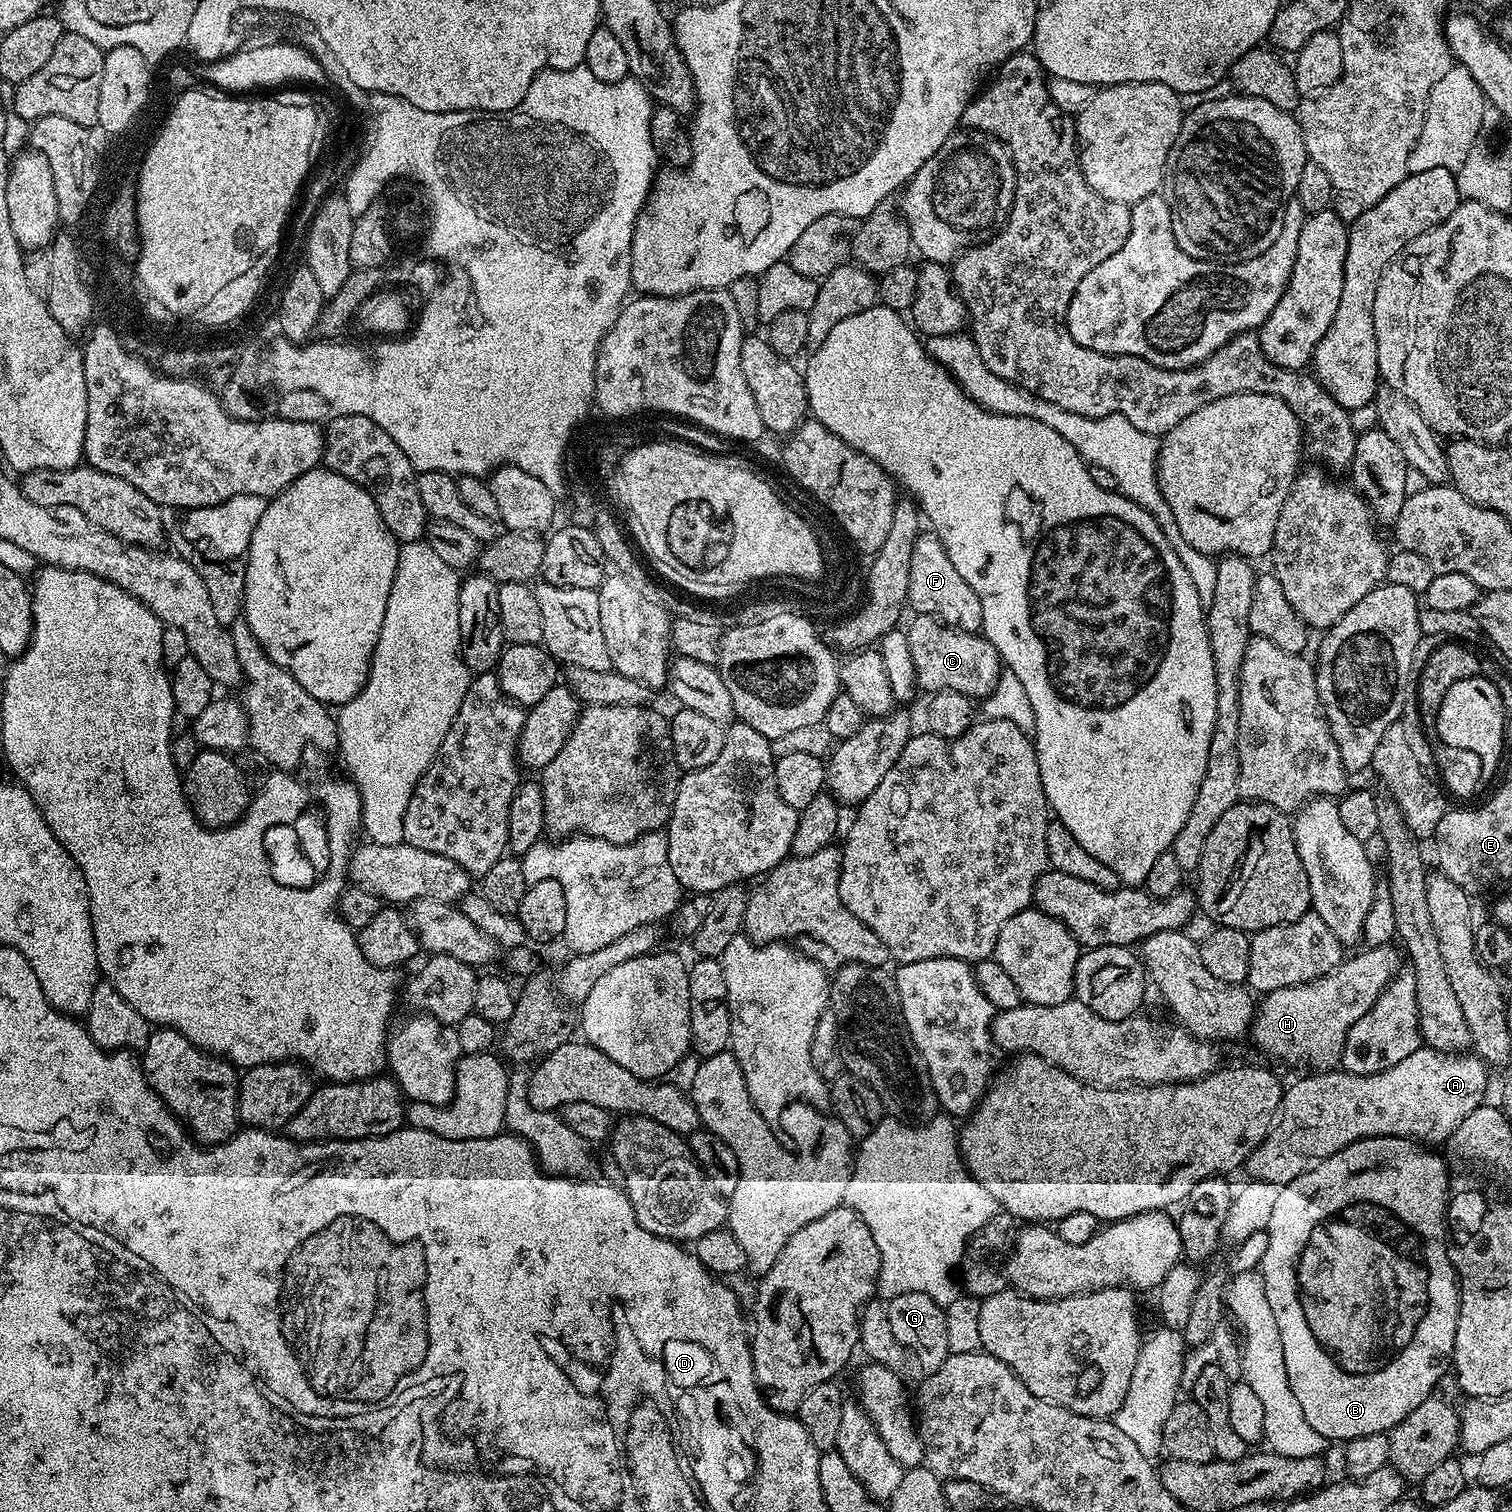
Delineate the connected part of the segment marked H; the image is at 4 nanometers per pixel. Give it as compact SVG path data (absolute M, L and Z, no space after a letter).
M1392 944L1365 947L1364 952L1357 956L1349 955L1335 972L1308 984L1295 984L1267 993L1255 1009L1250 1037L1266 1055L1276 1060L1289 1060L1292 1064L1304 1064L1308 1060L1312 1067L1309 1069L1335 1069L1339 1065L1350 1026L1354 1026L1354 1022L1358 1022L1358 1018L1374 1006L1380 992L1401 967L1401 953L1396 953L1394 949Z

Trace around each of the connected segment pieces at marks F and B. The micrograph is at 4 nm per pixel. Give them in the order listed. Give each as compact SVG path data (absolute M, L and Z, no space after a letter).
M922 534L915 542L910 554L910 586L908 587L908 604L916 607L917 613L935 616L943 620L951 628L961 628L964 632L979 633L982 622L982 602L978 602L978 594L958 574L954 562L950 562L950 554L946 546L934 534Z
M1393 1136L1359 1140L1314 1166L1314 1170L1283 1185L1278 1194L1278 1203L1274 1205L1274 1214L1270 1214L1266 1229L1268 1241L1258 1272L1266 1286L1270 1310L1274 1310L1274 1319L1278 1321L1278 1334L1282 1334L1282 1358L1286 1362L1286 1378L1290 1382L1290 1390L1294 1390L1294 1398L1298 1398L1298 1406L1302 1406L1306 1422L1310 1422L1310 1426L1314 1426L1314 1430L1318 1430L1325 1441L1347 1442L1366 1434L1391 1432L1392 1427L1402 1422L1402 1418L1406 1418L1414 1406L1418 1406L1431 1392L1436 1391L1443 1381L1440 1379L1443 1378L1444 1371L1449 1371L1454 1334L1458 1330L1460 1289L1456 1270L1452 1267L1450 1229L1446 1223L1450 1173L1445 1157L1435 1156L1432 1152L1435 1151L1425 1150L1413 1141Z

